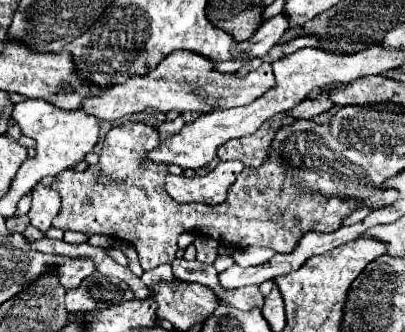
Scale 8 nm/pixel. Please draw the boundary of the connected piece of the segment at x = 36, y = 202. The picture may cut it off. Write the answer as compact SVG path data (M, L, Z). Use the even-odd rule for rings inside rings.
M37 183L31 193L33 193L33 205L29 211L31 225L37 227L39 231L47 231L51 227L53 217L61 209L61 195L57 195L55 189L43 183Z

